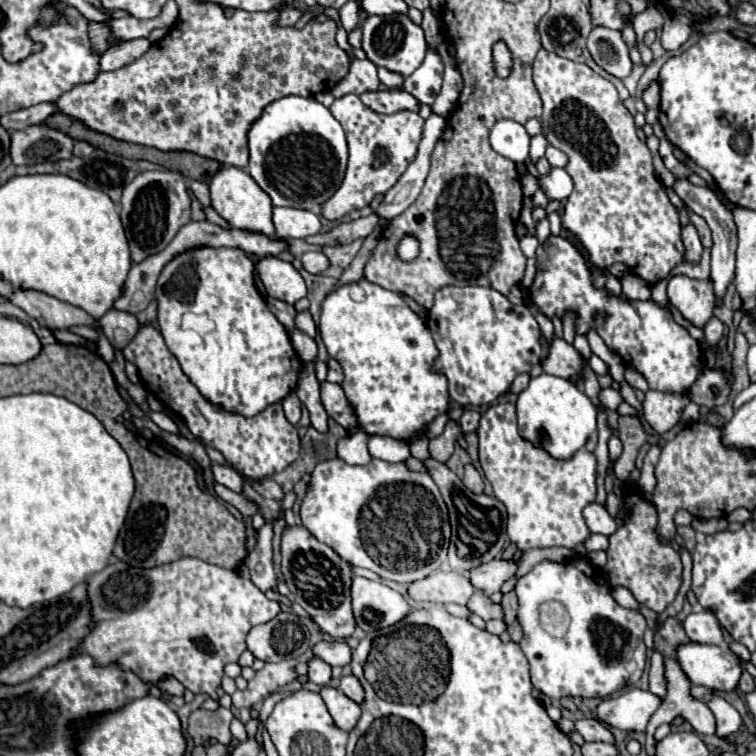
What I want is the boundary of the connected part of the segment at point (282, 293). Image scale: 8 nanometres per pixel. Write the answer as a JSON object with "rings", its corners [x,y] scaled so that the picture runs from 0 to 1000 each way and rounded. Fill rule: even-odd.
{"rings":[[[349,339],[339,347],[339,357],[354,392],[381,402],[389,402],[405,392],[405,376],[384,347],[376,347],[365,339]]]}

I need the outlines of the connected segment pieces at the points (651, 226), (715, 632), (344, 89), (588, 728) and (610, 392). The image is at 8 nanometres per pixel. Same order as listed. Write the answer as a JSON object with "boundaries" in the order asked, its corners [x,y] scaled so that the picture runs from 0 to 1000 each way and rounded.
{"boundaries":[[[[720,63],[706,79],[706,111],[720,135],[720,148],[714,153],[717,180],[728,193],[743,198],[754,209],[749,228],[759,238],[759,251],[746,272],[743,299],[767,320],[786,354],[804,354],[812,347],[825,347],[839,362],[860,376],[878,370],[889,354],[907,347],[897,278],[886,267],[881,246],[870,238],[860,198],[844,185],[839,156],[823,138],[812,111],[783,95],[775,85],[741,77]]],[[[937,807],[929,810],[915,810],[907,820],[905,820],[905,833],[907,841],[915,849],[926,849],[926,852],[958,852],[955,844],[955,831],[947,820],[947,815]]],[[[468,79],[463,85],[463,95],[439,116],[439,124],[444,130],[455,124],[481,124],[481,122],[497,122],[503,116],[497,87],[489,79]]],[[[770,950],[770,952],[762,952],[759,958],[762,958],[762,968],[767,968],[772,974],[772,979],[778,979],[778,981],[802,981],[802,984],[815,987],[812,971],[794,952],[788,952],[788,950],[780,950],[780,952]]],[[[812,513],[796,516],[796,519],[794,519],[794,529],[804,537],[804,542],[817,542],[817,537],[825,532],[823,524],[820,524],[820,519],[812,516]]]]}

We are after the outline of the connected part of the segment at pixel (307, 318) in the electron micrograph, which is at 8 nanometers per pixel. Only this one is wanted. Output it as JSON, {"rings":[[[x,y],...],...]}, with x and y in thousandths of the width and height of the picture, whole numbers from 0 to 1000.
{"rings":[[[409,411],[394,413],[390,419],[390,433],[413,447],[419,443],[419,433]]]}

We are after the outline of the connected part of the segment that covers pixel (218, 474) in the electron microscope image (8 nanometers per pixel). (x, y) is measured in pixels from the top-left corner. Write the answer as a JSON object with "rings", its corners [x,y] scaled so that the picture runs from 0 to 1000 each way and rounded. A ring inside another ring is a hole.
{"rings":[[[283,614],[283,616],[280,616],[280,624],[283,624],[283,635],[286,635],[288,640],[304,646],[304,648],[312,651],[312,653],[320,653],[323,635],[320,635],[320,630],[317,630],[312,622],[307,622],[307,619],[302,619],[302,616]]]}

